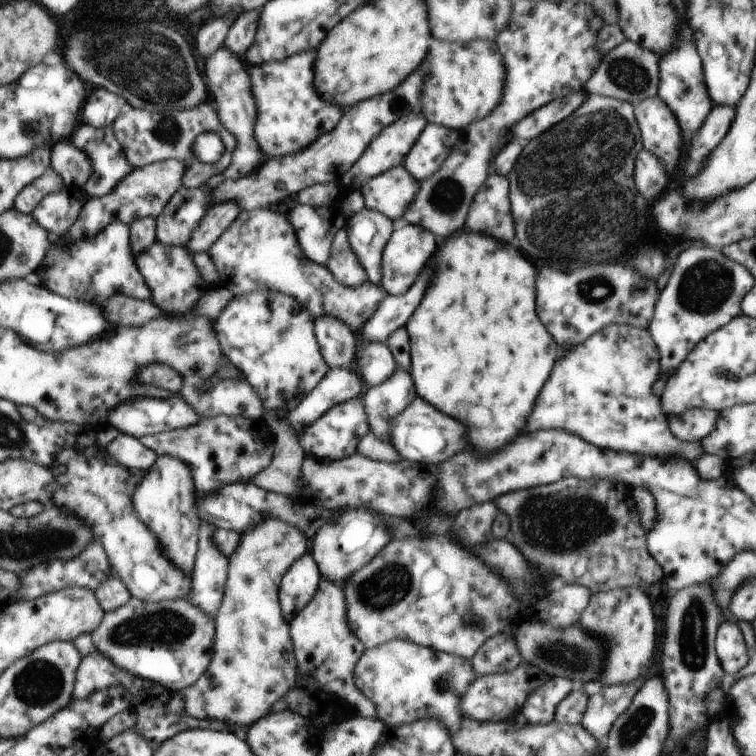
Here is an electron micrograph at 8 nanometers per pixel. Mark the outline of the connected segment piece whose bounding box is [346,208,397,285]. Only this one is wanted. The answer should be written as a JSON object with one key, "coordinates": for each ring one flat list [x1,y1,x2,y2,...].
{"coordinates":[[366,208,354,217,348,217,346,230,349,243,371,283,381,284,383,250,396,226,387,216]]}

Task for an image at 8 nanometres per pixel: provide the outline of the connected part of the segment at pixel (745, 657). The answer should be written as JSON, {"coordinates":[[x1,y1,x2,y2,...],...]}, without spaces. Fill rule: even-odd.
{"coordinates":[[722,620,715,638,715,649,726,673,738,672,748,664,752,647,746,642,738,623]]}

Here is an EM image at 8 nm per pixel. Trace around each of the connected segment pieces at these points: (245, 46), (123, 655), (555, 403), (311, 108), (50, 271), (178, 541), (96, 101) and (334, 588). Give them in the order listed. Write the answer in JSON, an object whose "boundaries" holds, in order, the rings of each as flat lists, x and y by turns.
{"boundaries":[[[248,11,237,16,230,25,223,44,233,55,243,58,254,44,259,23,259,11]],[[136,597,120,608,105,612,99,628,91,634,96,651,109,656,116,666,127,670,135,677,164,685,173,693,192,686,206,672,213,655,215,643,215,619,206,611,195,607,186,599,146,602]],[[608,325,582,344,560,353,528,416,526,432,562,429,601,449,663,459,686,458,691,463,704,453,699,442,682,442,669,430,653,384,661,372,660,353,648,329]],[[308,50,282,62,270,61,260,66,248,66,258,114,253,133,262,152,268,156,288,156,304,150,310,146,310,142,314,142,314,138,334,130,342,118,342,110,322,102,314,90,312,68,315,52]],[[114,222,110,224,106,230,101,230,98,233,98,238,88,238,76,244,66,244,58,246,54,244,48,252,48,258,44,258,42,262,44,268,44,286,48,290,54,290,54,294,62,294,64,298,80,298,87,302,94,302,94,304,104,304,104,300,113,294,122,293,126,296,140,299,143,301,151,300,151,292,146,284,145,278,141,275,140,270,132,259,132,252,130,252,130,230,126,224,122,222]],[[159,456,145,472,133,494,133,507,138,518,158,537,163,555,184,574,190,575,198,550,201,518,195,505,197,490,191,468,182,459]],[[98,88,94,94,87,95,80,121,97,129,111,127,125,104,123,96]],[[324,577,321,580,318,594,290,622,290,636,292,636,292,646,296,654,297,672,316,680,316,684,322,690,336,692,352,708,356,708,360,716,376,718,376,706,352,682,352,670,366,648,353,630,350,630,342,584,330,582]]]}

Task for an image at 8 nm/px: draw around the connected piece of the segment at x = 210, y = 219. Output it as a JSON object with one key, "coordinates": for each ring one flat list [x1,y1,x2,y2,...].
{"coordinates":[[234,201,208,208,206,214,191,230,186,248,193,254,196,252,208,253,212,244,226,230,226,226,230,226,230,222,234,222,238,218,238,212,240,210]]}

